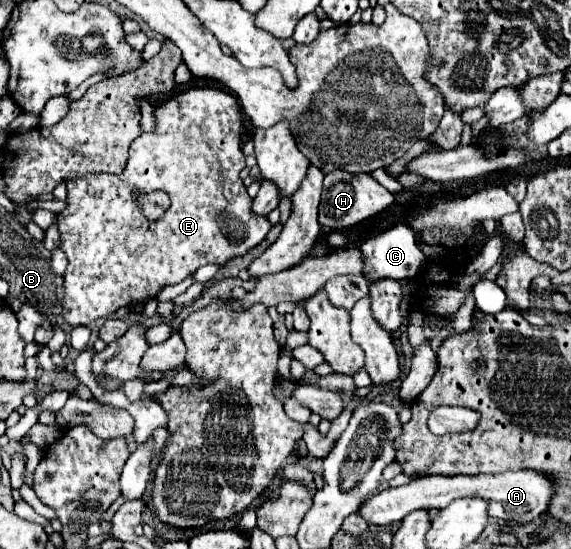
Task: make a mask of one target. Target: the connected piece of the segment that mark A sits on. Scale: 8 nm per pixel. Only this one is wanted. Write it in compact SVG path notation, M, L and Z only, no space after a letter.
M508 471L508 473L480 473L480 475L426 475L420 477L404 487L396 489L384 489L370 497L362 507L360 515L366 519L370 525L392 525L394 521L404 519L410 511L414 509L444 509L452 499L458 497L484 497L490 499L490 515L508 519L508 521L518 521L518 523L528 523L540 513L548 509L548 503L554 495L554 479L532 471Z

